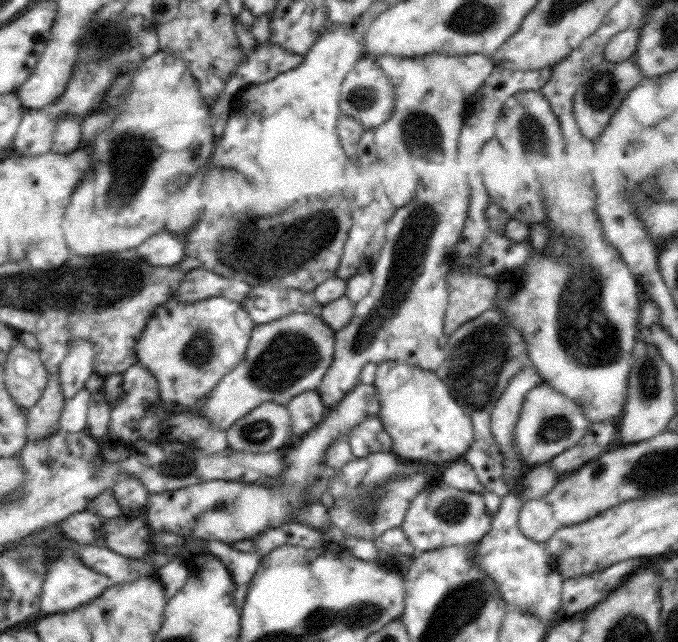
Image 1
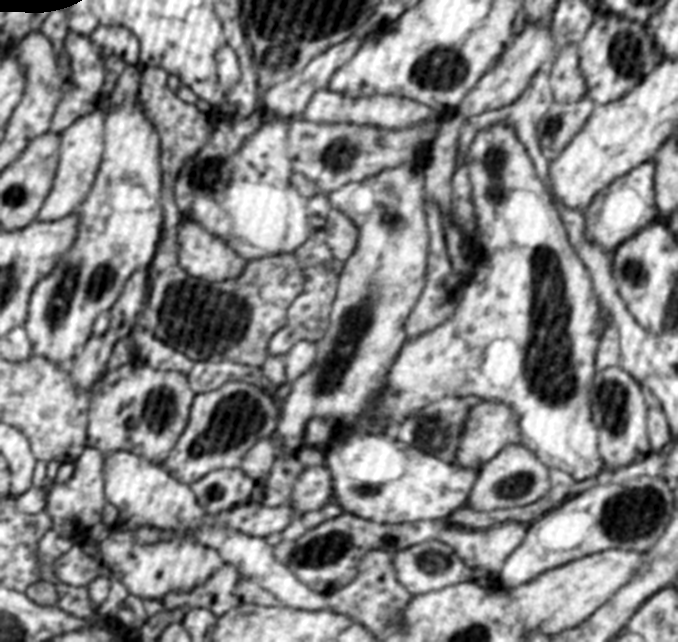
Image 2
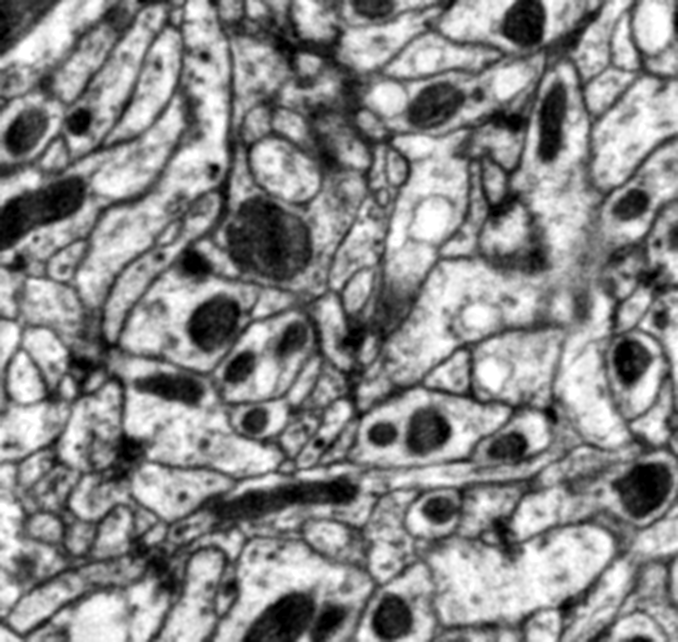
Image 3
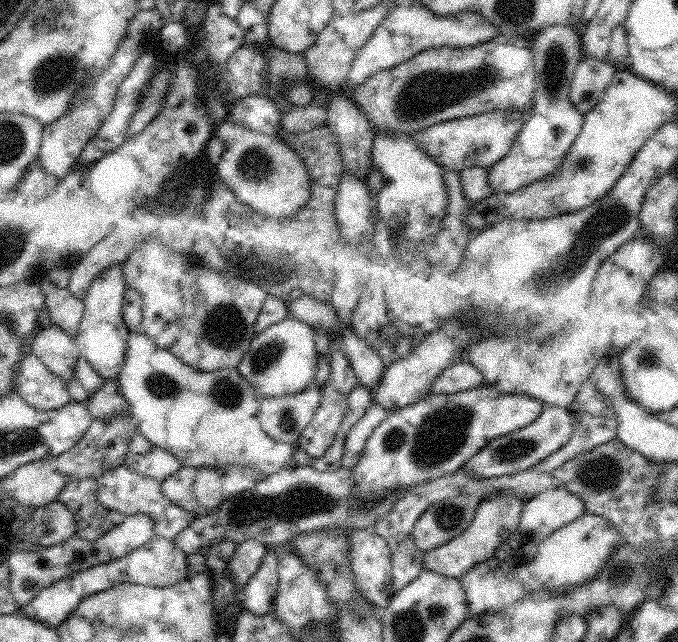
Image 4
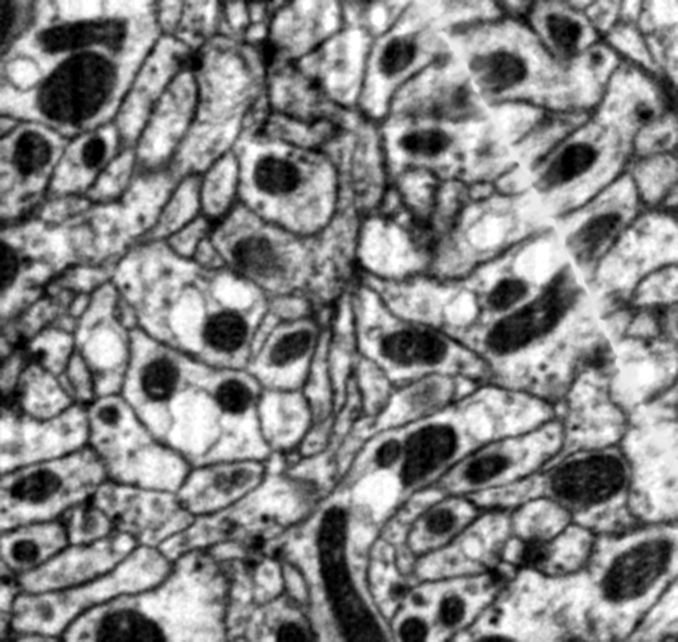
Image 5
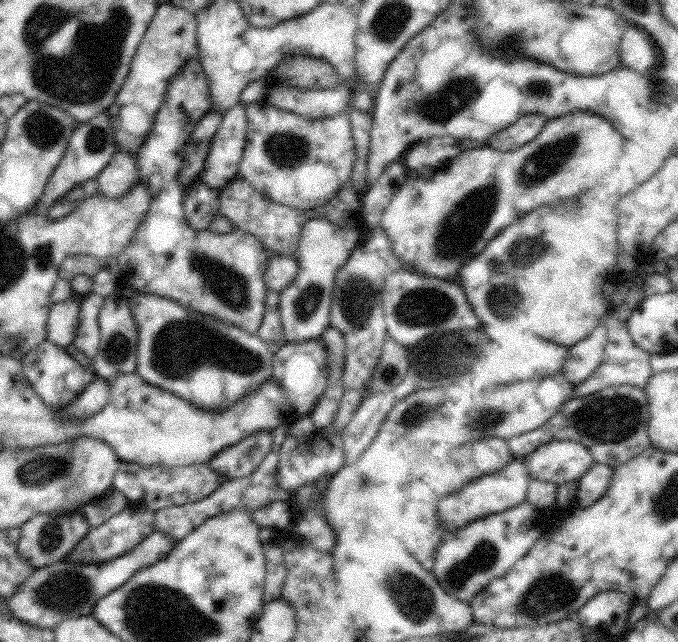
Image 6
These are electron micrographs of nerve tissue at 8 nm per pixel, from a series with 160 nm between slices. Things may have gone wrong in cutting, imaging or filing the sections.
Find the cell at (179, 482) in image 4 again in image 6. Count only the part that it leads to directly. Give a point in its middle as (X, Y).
(236, 462)

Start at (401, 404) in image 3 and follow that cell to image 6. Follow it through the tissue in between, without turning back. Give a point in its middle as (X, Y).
(392, 597)

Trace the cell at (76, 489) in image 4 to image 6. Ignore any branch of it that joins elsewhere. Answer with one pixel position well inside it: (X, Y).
(100, 510)

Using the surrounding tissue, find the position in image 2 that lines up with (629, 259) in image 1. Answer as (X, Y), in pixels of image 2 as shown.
(588, 289)

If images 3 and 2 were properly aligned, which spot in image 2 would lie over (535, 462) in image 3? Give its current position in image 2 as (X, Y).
(528, 504)

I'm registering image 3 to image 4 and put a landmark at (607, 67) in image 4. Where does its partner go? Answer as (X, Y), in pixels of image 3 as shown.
(616, 67)

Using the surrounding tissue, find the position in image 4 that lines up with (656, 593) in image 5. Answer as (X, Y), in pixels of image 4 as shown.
(660, 586)

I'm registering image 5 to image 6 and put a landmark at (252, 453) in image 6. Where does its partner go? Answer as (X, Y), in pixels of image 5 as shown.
(235, 484)

